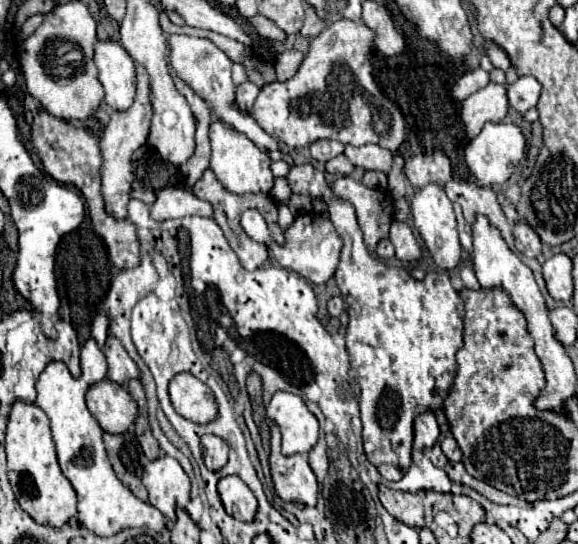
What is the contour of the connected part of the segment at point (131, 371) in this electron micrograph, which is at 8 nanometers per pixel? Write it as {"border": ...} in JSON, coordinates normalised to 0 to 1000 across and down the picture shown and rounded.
{"border":[[[189,618],[182,629],[182,658],[189,669],[189,684],[185,695],[199,706],[220,706],[230,695],[240,695],[240,680],[234,673],[234,665],[223,658],[223,651],[216,647],[216,640],[209,636],[209,629],[202,629],[202,621]]]}

